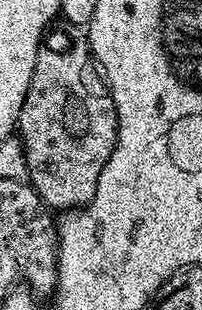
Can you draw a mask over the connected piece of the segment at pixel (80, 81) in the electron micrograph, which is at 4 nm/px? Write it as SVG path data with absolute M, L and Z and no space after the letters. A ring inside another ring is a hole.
M79 27L63 28L67 29L48 32L39 46L33 79L25 95L25 103L21 103L17 126L18 140L23 142L29 183L51 211L66 211L88 205L93 191L97 189L97 179L101 179L101 171L105 171L105 163L109 163L109 155L113 155L115 140L119 137L115 104L93 64L86 32Z

